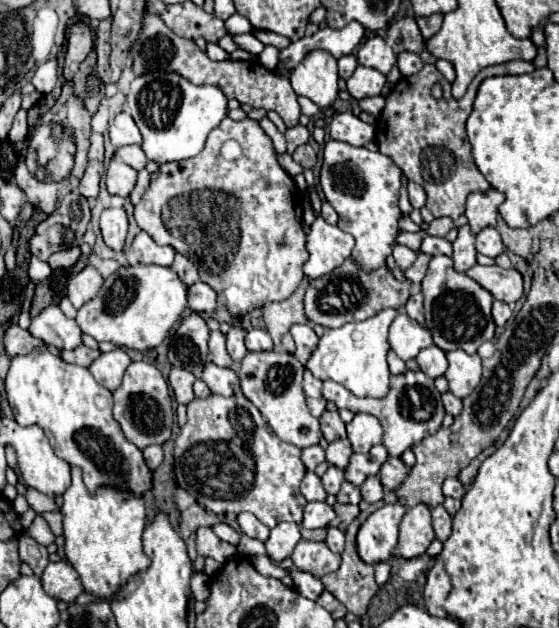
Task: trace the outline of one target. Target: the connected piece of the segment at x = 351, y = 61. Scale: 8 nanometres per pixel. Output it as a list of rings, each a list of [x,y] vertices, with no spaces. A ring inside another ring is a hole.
[[[347,54],[347,56],[339,58],[339,76],[343,80],[347,80],[353,74],[355,68],[357,68],[357,58],[353,54]]]

